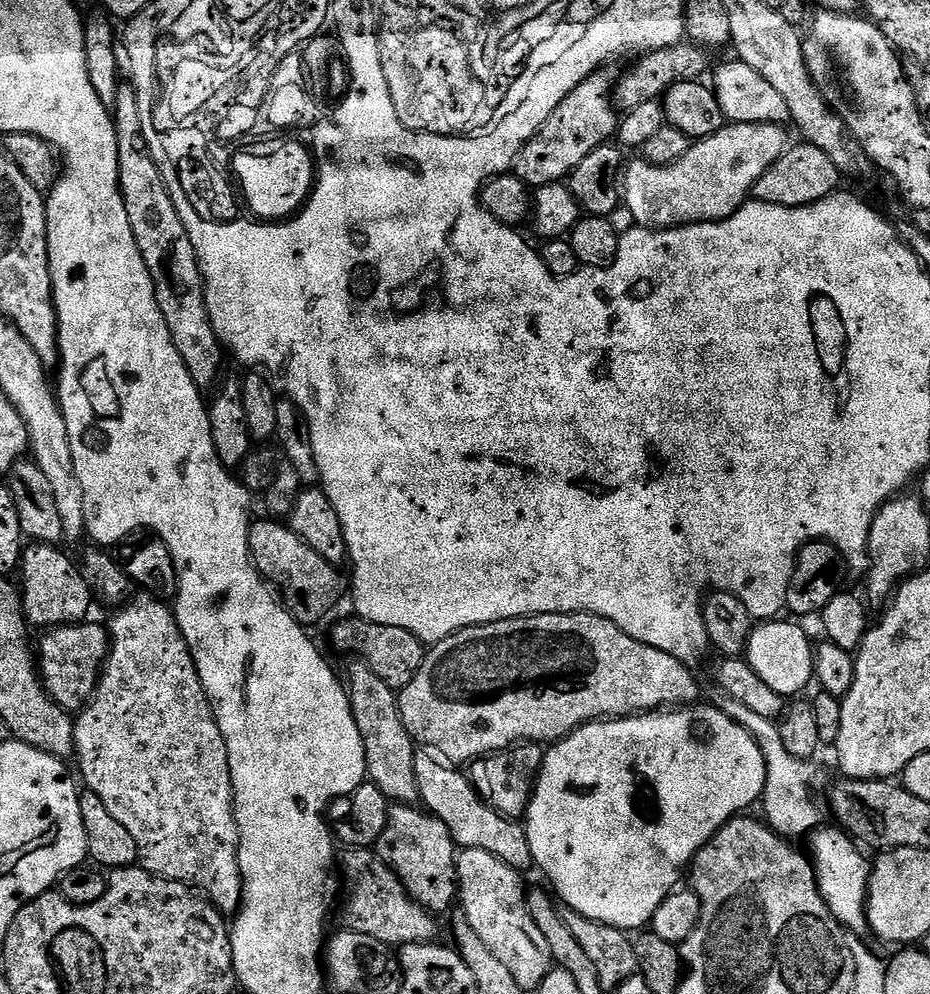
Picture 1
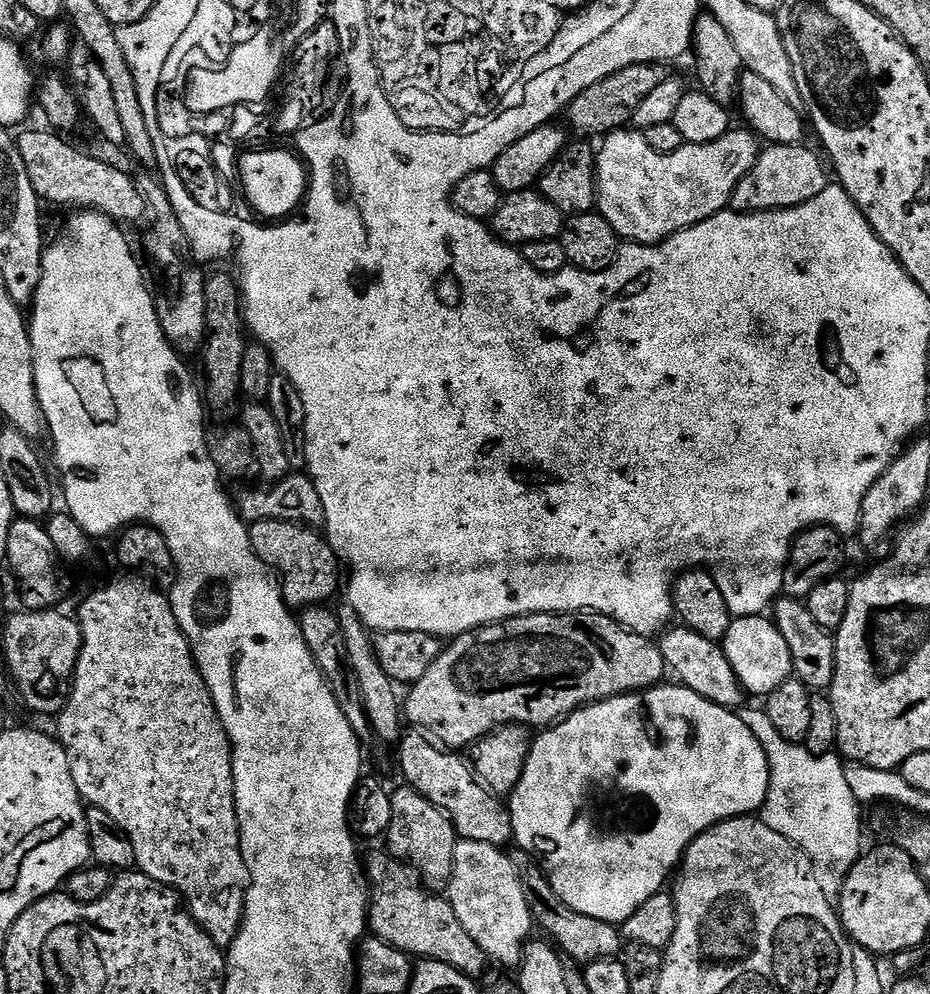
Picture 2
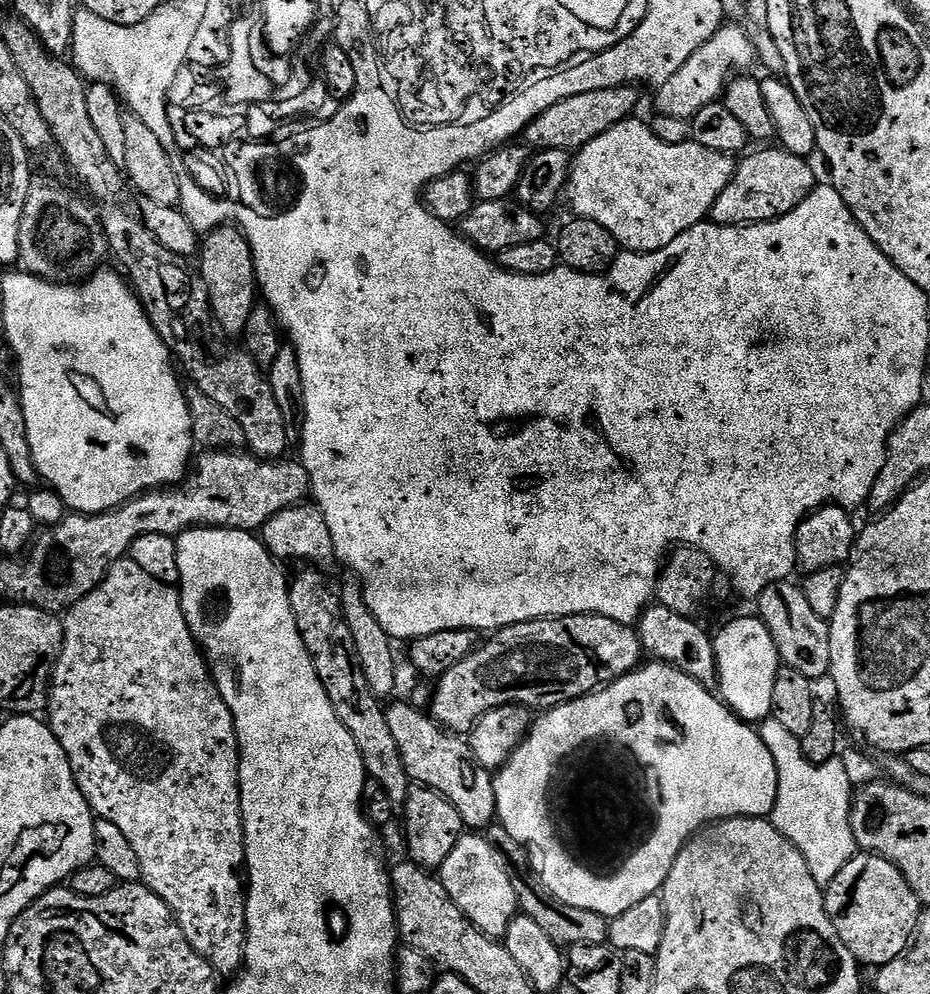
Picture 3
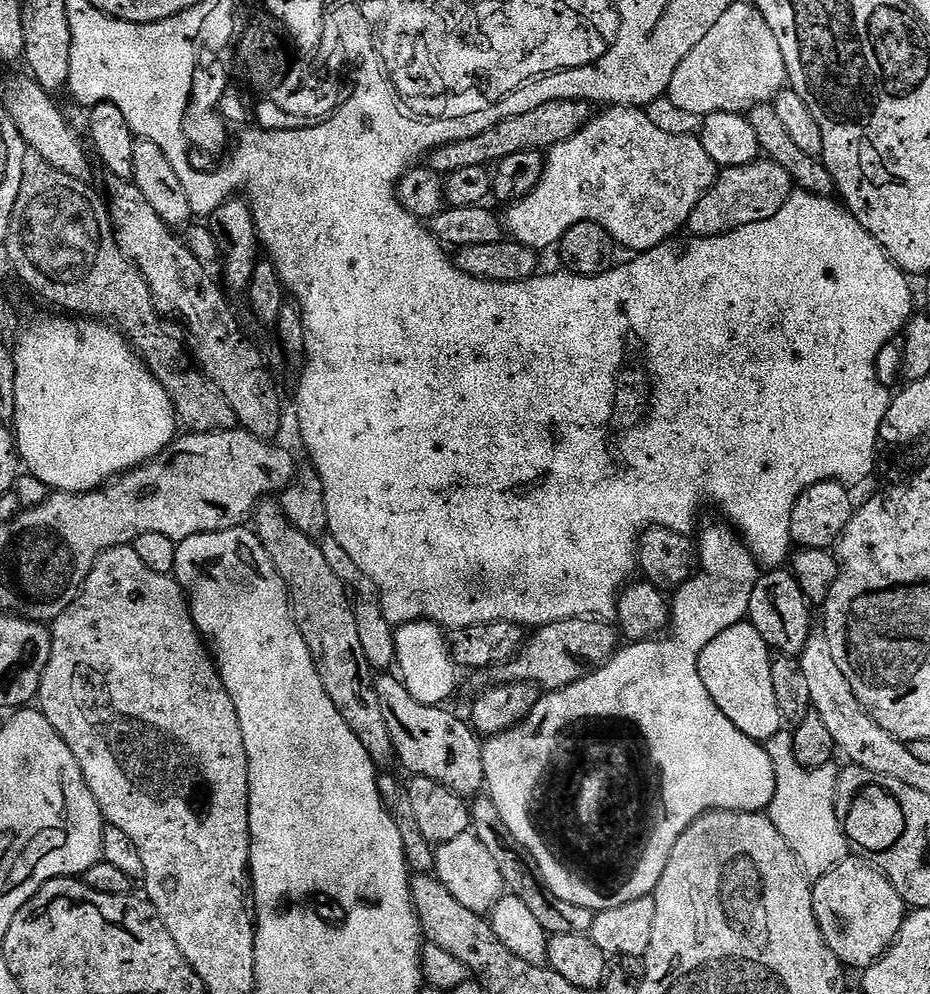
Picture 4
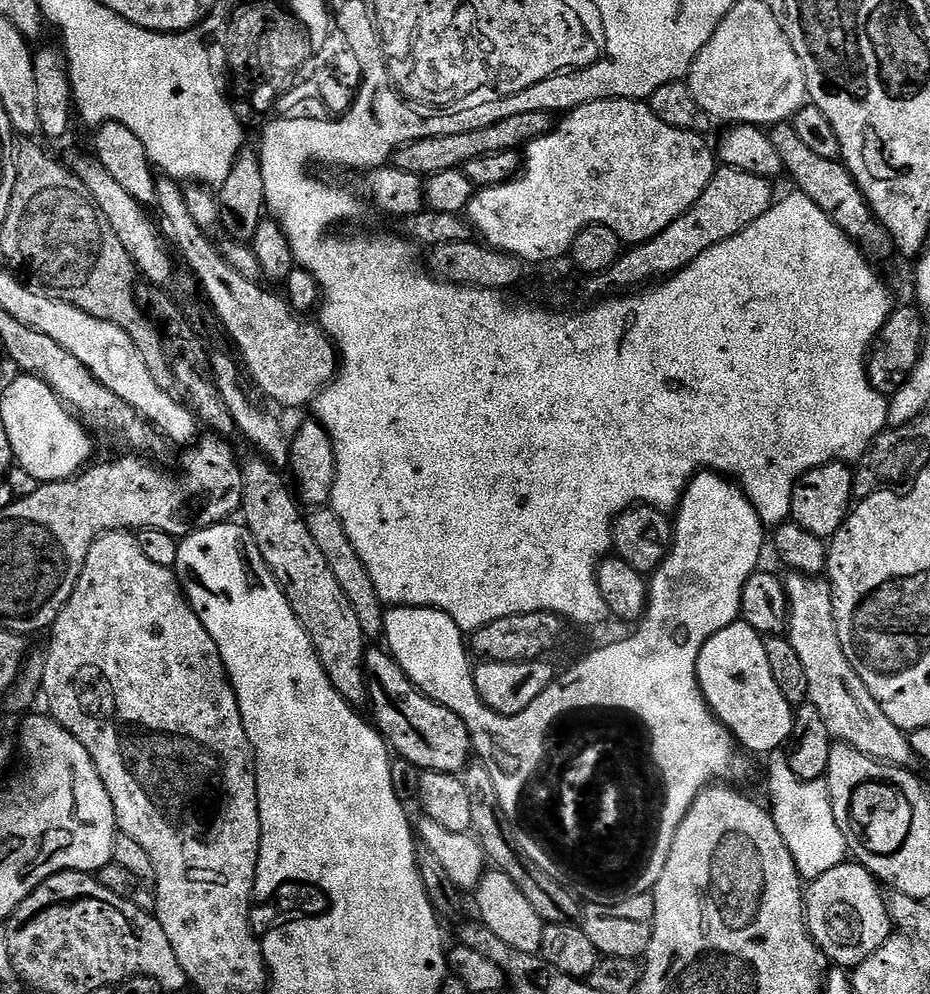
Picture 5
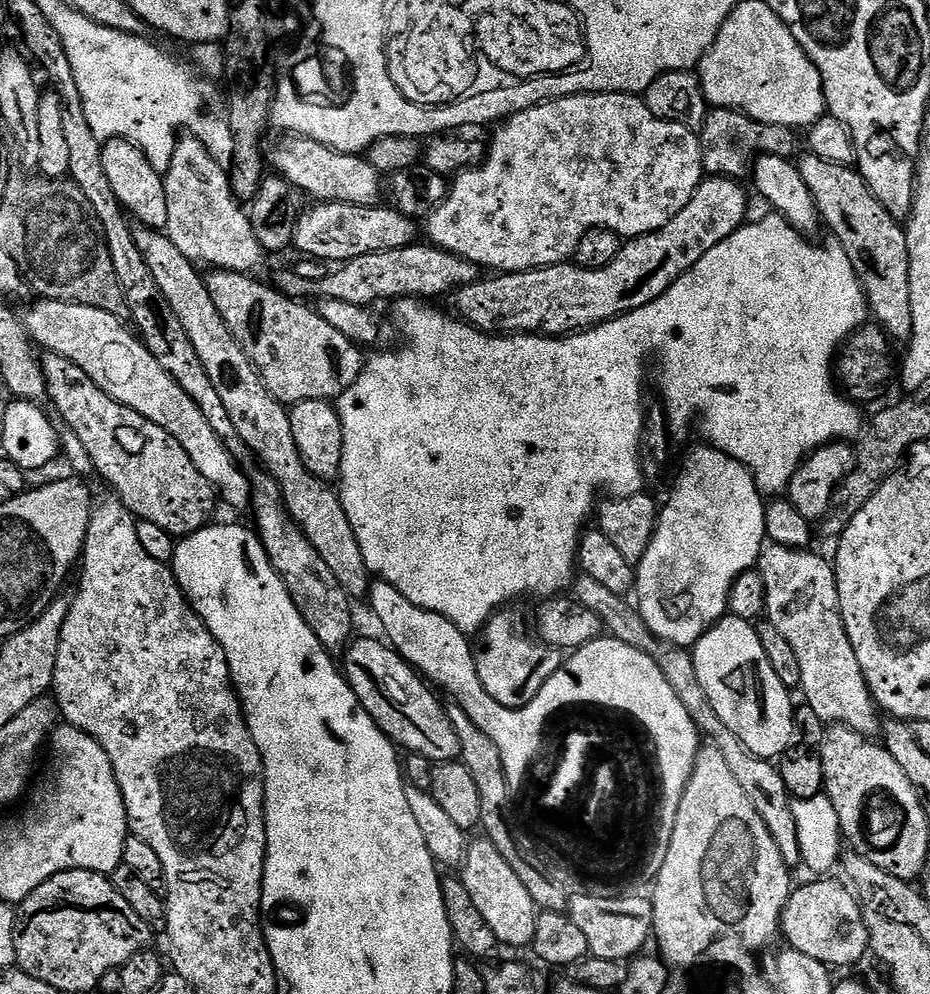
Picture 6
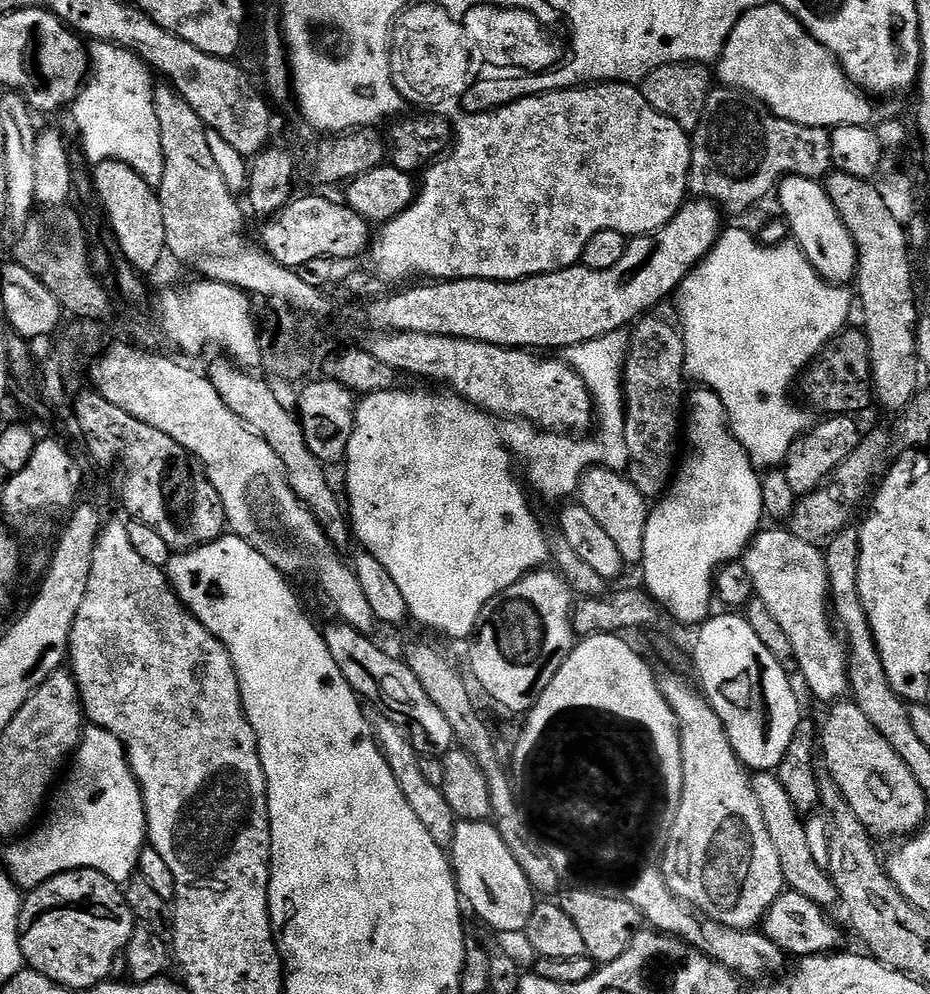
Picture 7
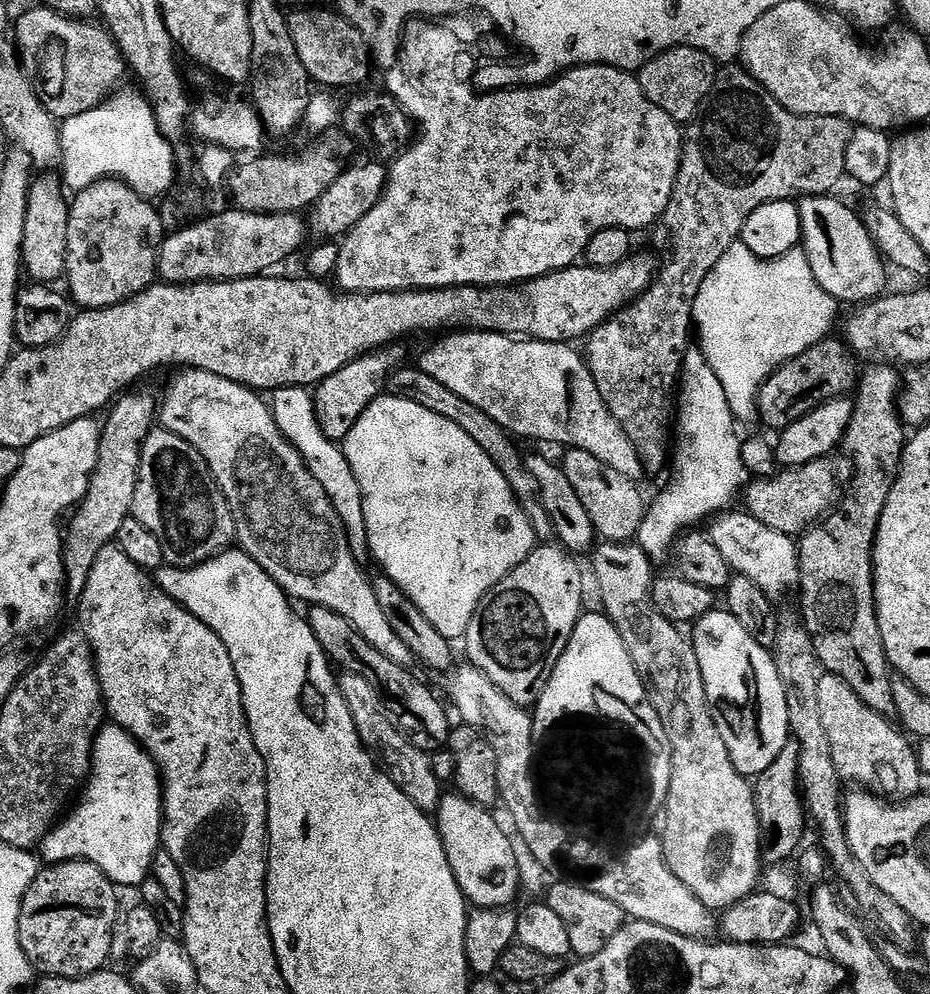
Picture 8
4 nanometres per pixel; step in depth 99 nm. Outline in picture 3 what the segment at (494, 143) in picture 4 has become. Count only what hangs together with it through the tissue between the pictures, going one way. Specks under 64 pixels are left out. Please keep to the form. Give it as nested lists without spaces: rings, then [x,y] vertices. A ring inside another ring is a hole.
[[[636,86],[611,88],[610,90],[590,90],[590,94],[574,94],[574,98],[562,98],[549,103],[548,109],[533,117],[523,134],[525,143],[536,150],[557,148],[575,153],[585,148],[598,134],[606,134],[610,126],[629,119],[640,100],[641,89]]]

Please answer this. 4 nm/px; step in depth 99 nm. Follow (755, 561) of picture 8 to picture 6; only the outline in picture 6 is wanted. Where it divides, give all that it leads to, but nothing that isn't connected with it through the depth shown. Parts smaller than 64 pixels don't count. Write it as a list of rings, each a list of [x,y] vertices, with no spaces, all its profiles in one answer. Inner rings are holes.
[[[772,544],[761,552],[758,571],[768,594],[766,618],[771,624],[778,626],[778,631],[790,641],[790,646],[794,646],[794,654],[798,654],[798,662],[802,666],[800,688],[808,699],[805,700],[807,707],[812,708],[814,714],[818,714],[818,718],[823,720],[825,725],[844,724],[858,734],[872,738],[881,731],[882,716],[876,701],[872,699],[872,692],[868,689],[868,683],[862,674],[862,666],[858,666],[854,646],[844,629],[836,569],[831,559],[823,560],[818,553],[812,551]]]

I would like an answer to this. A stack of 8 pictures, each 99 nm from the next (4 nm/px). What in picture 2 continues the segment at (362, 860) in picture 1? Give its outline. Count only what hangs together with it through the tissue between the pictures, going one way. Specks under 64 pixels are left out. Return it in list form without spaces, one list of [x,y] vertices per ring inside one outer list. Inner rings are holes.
[[[387,851],[372,852],[366,856],[366,884],[370,889],[368,926],[371,935],[402,950],[410,958],[437,960],[454,966],[462,974],[473,978],[490,967],[488,955],[466,934],[452,904],[440,894],[424,887],[419,876]]]

